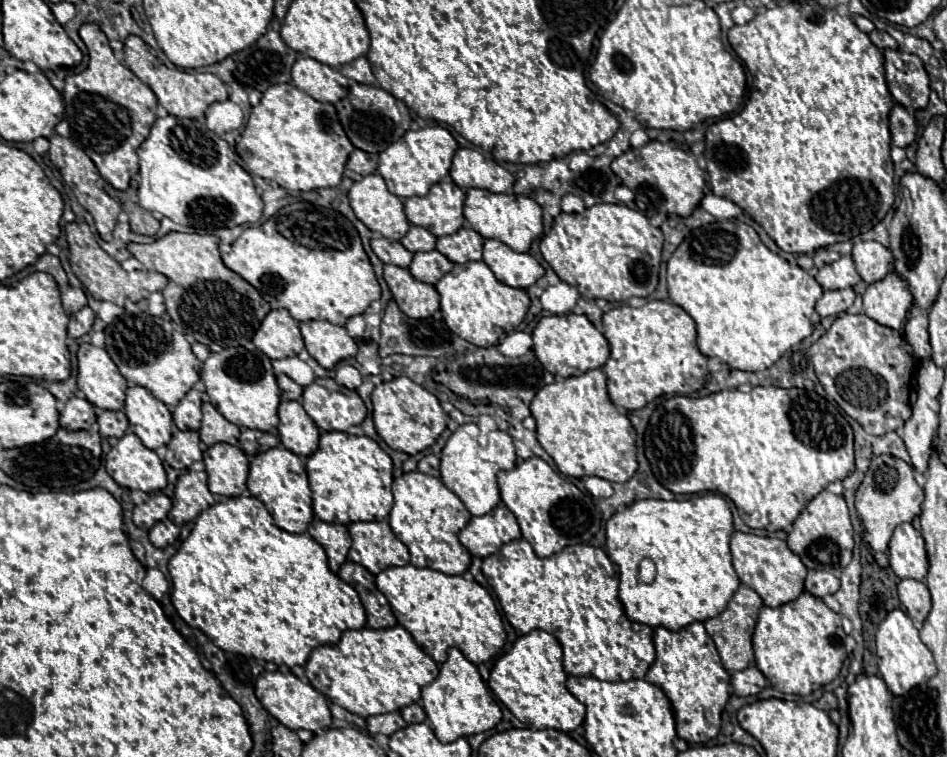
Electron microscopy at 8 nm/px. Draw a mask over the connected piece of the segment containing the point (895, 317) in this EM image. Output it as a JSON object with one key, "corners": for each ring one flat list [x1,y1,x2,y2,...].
{"corners":[[890,272,884,280,870,284,862,298,864,314,892,330,902,328,908,308,912,304,910,290,896,272]]}

